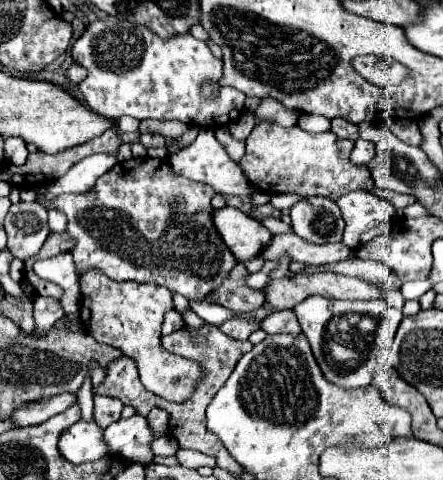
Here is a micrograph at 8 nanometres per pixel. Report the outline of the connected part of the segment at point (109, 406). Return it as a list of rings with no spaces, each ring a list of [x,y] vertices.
[[[94,395],[94,421],[104,429],[116,419],[120,419],[122,413],[122,403],[114,397],[104,397],[104,395]]]

